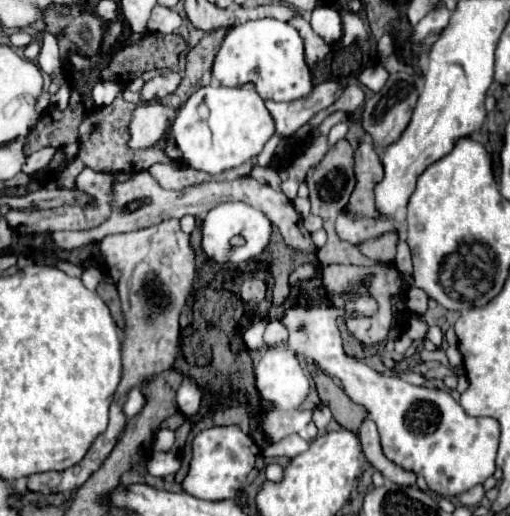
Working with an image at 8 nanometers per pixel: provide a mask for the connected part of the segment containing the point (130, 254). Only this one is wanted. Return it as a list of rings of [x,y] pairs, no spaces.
[[[177,219],[163,221],[159,225],[133,231],[133,233],[121,233],[121,235],[107,235],[99,249],[107,261],[109,275],[113,277],[121,303],[125,313],[125,339],[123,339],[123,377],[115,391],[111,413],[109,413],[109,427],[105,433],[101,433],[93,447],[87,451],[83,461],[73,465],[65,471],[51,471],[51,473],[37,473],[27,479],[29,491],[39,493],[73,493],[77,487],[81,487],[93,471],[99,469],[107,453],[117,445],[117,439],[125,427],[125,413],[123,403],[131,387],[139,387],[145,379],[169,369],[175,361],[177,347],[179,347],[179,315],[185,307],[185,301],[191,293],[191,285],[195,279],[195,249],[191,247],[191,235],[181,231],[181,225]]]

